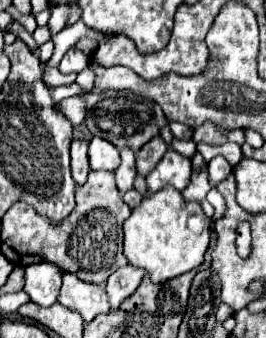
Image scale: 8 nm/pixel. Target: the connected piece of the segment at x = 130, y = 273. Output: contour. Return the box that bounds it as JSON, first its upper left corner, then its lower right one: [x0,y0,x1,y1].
[107,264,145,310]

